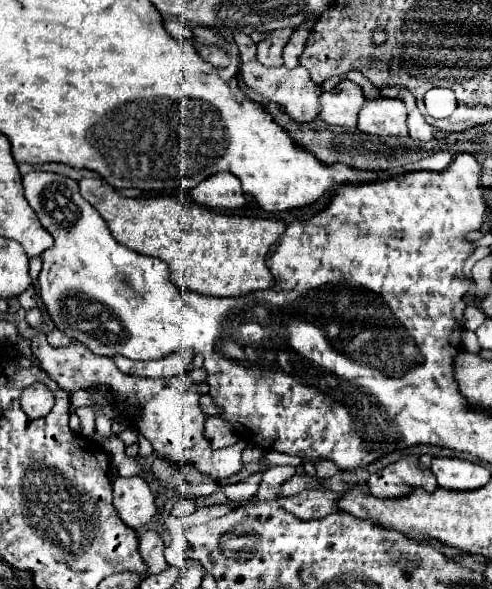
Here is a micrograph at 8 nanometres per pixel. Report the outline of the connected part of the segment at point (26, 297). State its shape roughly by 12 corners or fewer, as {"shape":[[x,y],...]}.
{"shape":[[33,285],[22,293],[19,303],[25,310],[37,306],[38,293]]}

